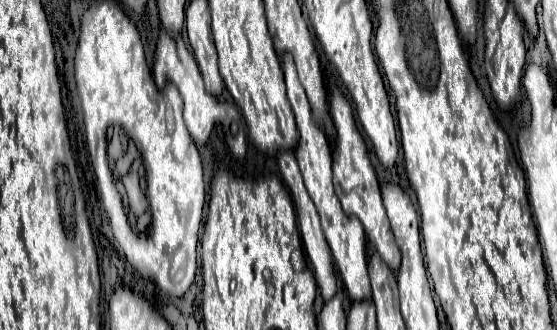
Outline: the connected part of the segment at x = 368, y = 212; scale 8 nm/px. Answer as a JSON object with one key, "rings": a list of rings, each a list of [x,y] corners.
{"rings":[[[337,87],[331,89],[329,93],[329,111],[337,129],[337,141],[335,141],[335,151],[333,151],[333,185],[335,185],[335,193],[343,205],[343,211],[347,215],[355,215],[361,219],[363,227],[365,227],[365,235],[369,239],[369,243],[377,249],[377,253],[381,255],[381,259],[393,269],[399,269],[399,261],[401,261],[401,253],[399,247],[395,243],[395,237],[391,233],[385,209],[383,209],[383,201],[381,201],[381,191],[379,191],[379,183],[375,177],[375,169],[371,167],[371,161],[367,157],[367,147],[363,143],[363,137],[359,135],[355,121],[353,121],[353,111],[349,101],[345,99],[345,95],[339,93]]]}

